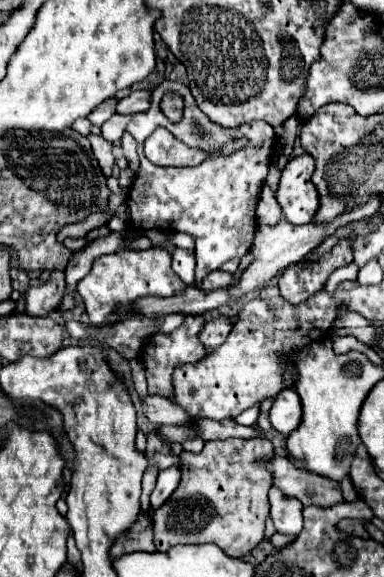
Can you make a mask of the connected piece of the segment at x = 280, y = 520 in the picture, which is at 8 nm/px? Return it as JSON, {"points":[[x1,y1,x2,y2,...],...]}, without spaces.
{"points":[[271,488,269,490,269,504,271,504,271,520,275,524,275,530,279,534,297,536,303,528,303,516,301,516,301,502,297,498,285,496,281,490]]}

